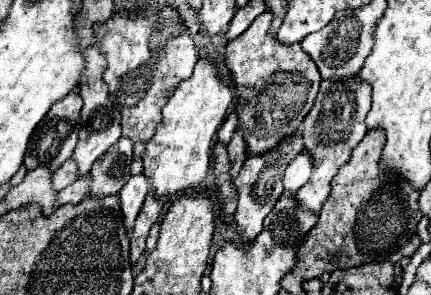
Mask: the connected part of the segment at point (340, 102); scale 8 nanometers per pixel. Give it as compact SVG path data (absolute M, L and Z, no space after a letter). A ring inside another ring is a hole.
M329 80L321 82L317 100L315 100L311 112L305 116L303 132L301 132L303 134L303 148L313 156L313 176L293 196L303 208L309 208L311 212L321 210L325 198L331 192L331 186L329 186L331 178L351 158L353 148L367 134L365 116L367 116L369 108L371 108L369 84L357 84L357 80L347 80L347 82L331 82L331 88L329 88ZM349 82L355 84L355 90L349 88Z

